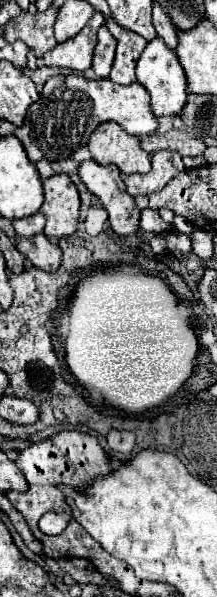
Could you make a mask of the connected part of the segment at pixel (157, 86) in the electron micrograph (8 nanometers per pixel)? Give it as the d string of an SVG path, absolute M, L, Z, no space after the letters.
M154 38L148 42L144 52L136 64L136 80L148 90L150 94L150 108L154 116L178 116L186 104L188 90L186 90L186 76L174 52L164 44L162 38Z

